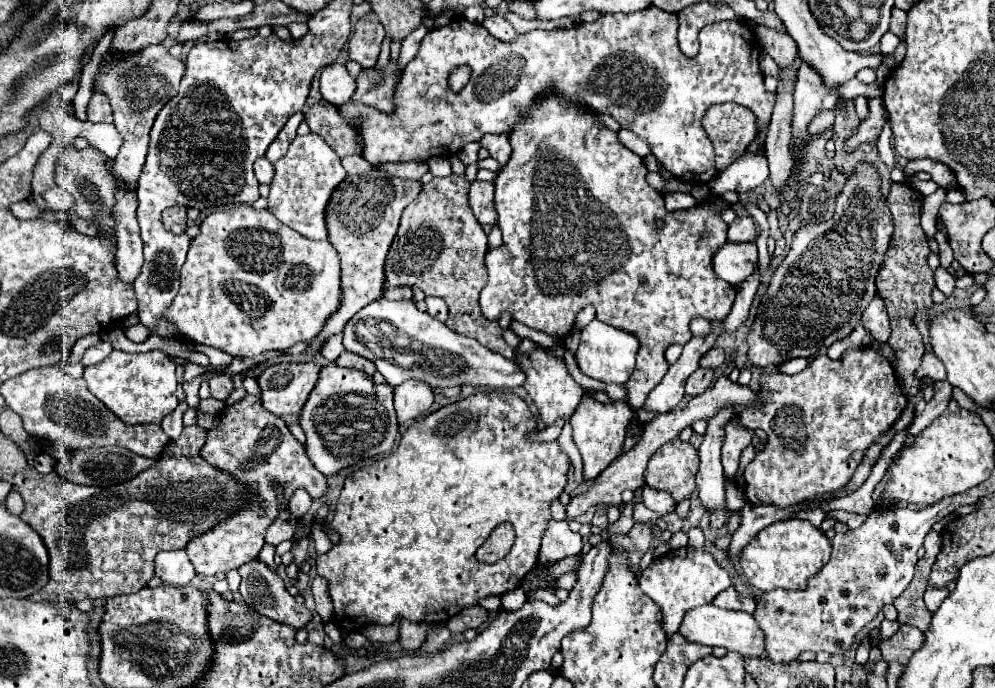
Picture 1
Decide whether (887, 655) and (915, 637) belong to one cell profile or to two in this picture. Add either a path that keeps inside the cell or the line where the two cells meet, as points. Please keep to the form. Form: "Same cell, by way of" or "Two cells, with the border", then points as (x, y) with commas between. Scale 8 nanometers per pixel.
Same cell, by way of (900, 647)

